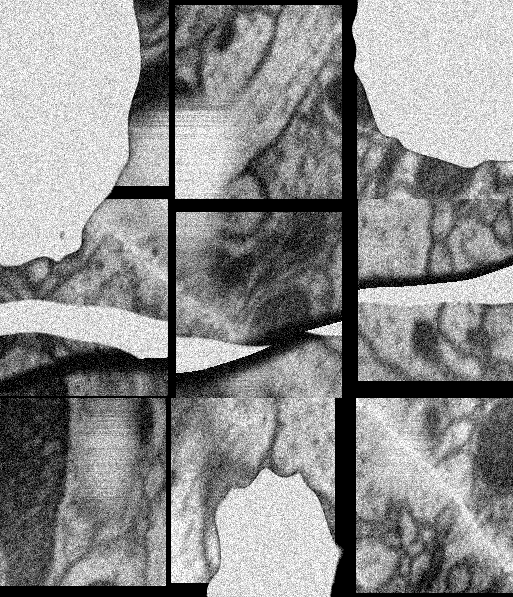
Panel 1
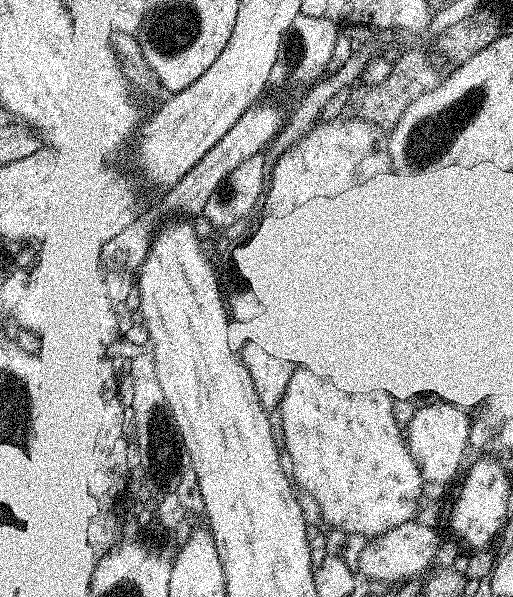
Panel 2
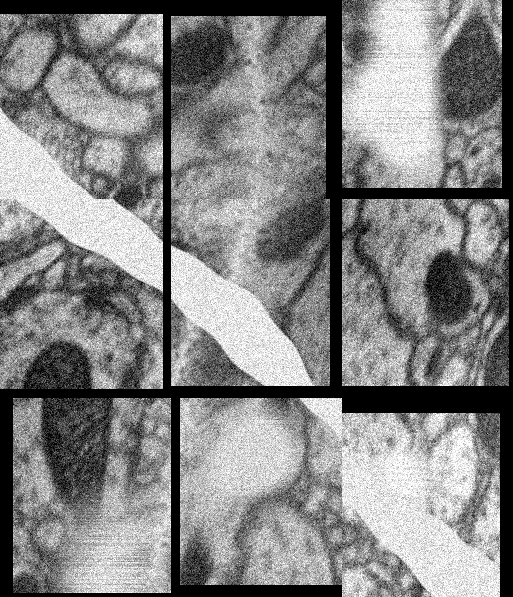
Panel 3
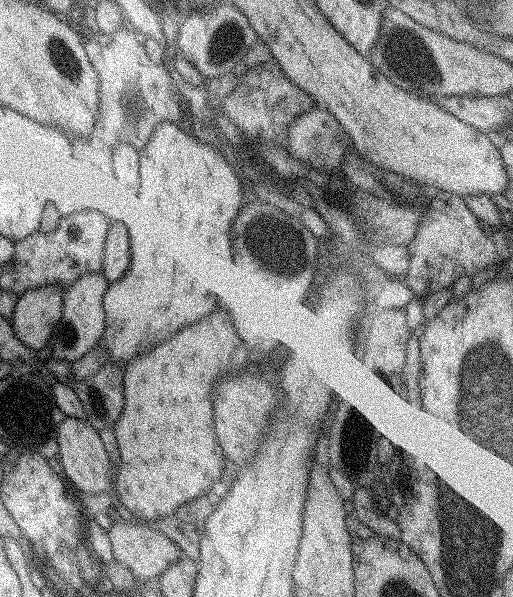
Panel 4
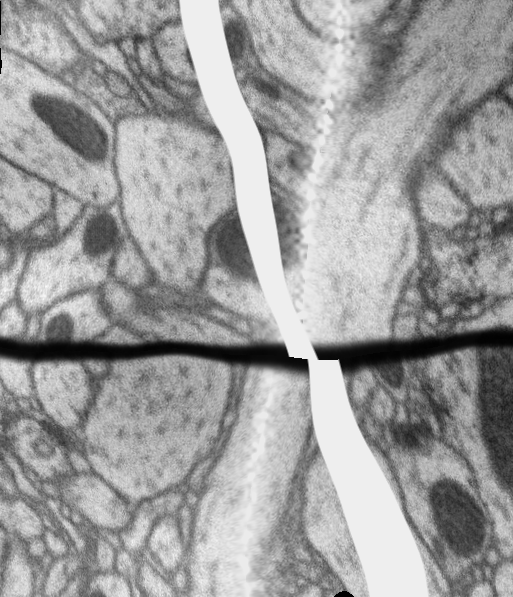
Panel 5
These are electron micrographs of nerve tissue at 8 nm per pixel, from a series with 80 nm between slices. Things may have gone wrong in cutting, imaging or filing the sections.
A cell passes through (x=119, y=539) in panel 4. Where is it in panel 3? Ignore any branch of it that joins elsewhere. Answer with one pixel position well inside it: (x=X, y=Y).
(x=350, y=587)

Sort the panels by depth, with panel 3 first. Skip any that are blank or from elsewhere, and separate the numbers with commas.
3, 1, 4, 2, 5

